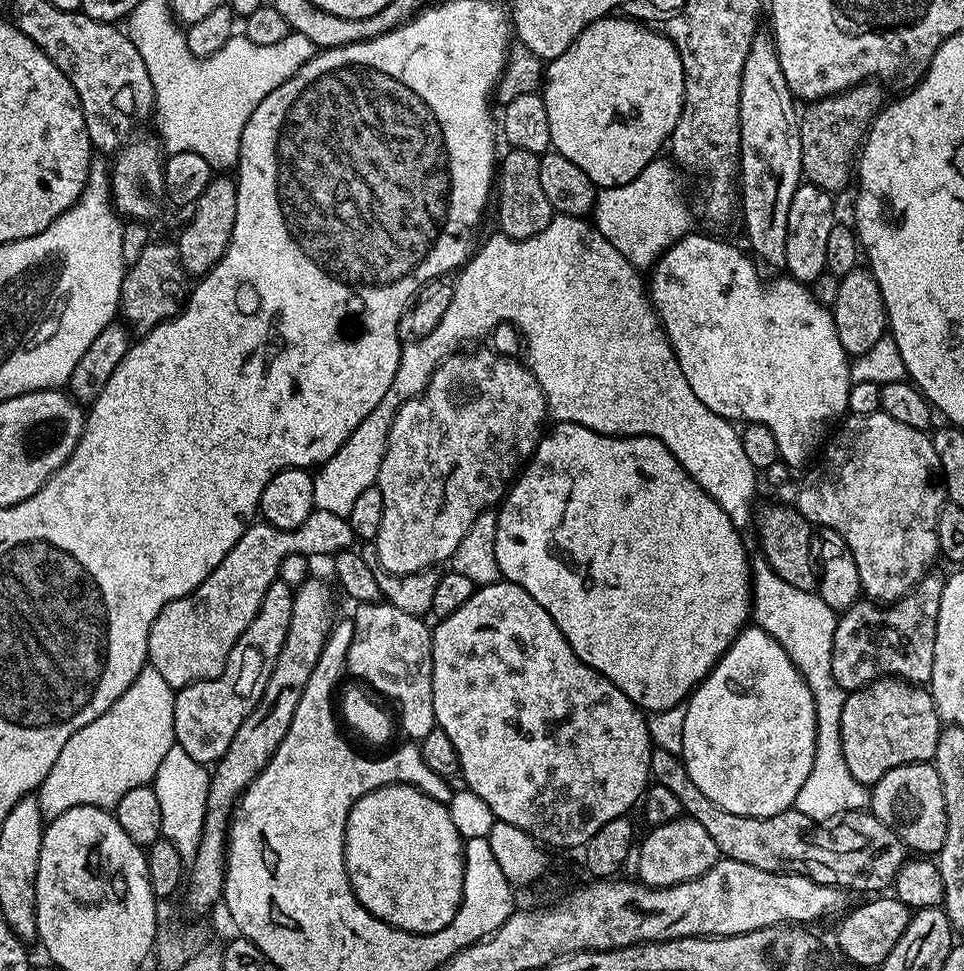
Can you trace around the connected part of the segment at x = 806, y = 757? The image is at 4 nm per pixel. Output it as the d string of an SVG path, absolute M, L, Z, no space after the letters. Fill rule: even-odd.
M755 626L741 630L711 674L692 691L684 709L686 726L682 726L680 756L690 782L710 802L730 814L750 818L770 818L795 805L798 790L802 790L802 782L806 782L810 766L814 766L814 694L810 694L810 686L790 662L790 654L778 646L773 636Z

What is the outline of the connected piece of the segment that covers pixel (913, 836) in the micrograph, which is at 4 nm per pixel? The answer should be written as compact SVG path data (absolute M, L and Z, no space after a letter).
M935 763L903 764L886 770L878 782L871 785L871 812L898 834L905 849L916 854L938 854L946 842L946 798L942 798L942 782Z

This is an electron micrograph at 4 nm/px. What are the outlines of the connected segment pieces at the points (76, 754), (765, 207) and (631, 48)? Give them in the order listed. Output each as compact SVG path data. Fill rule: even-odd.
M146 666L106 714L70 734L70 742L62 746L58 762L54 762L35 795L45 821L74 810L74 806L115 809L122 794L134 790L134 786L151 785L158 774L158 765L166 758L166 750L176 744L175 701L176 692L170 682L158 670Z
M757 31L754 42L750 42L750 54L742 66L742 86L740 87L740 166L738 169L738 208L744 211L744 236L751 255L761 265L769 264L778 270L786 262L786 222L790 218L790 202L794 202L794 190L802 183L802 145L799 138L800 112L797 97L793 96L782 74L782 62L778 62L776 41L771 31Z
M623 15L606 16L604 19L596 20L590 26L586 26L586 30L582 30L582 34L578 34L578 38L570 46L570 50L566 50L566 54L558 54L558 58L547 61L542 85L542 95L546 102L546 114L550 118L552 148L557 152L566 154L566 158L570 158L570 162L574 162L574 166L579 166L586 173L586 178L594 181L597 189L600 190L622 186L626 182L638 178L638 174L642 174L642 170L646 170L649 162L661 155L660 147L663 144L665 147L671 141L672 131L682 114L682 106L684 105L682 58L676 47L672 45L671 40L663 31L655 32L654 29L647 28L646 25L639 24L636 20L623 20L620 16Z

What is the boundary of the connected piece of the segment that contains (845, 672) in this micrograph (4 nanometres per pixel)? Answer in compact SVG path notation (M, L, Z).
M932 570L900 600L881 606L861 598L842 613L834 630L830 670L834 670L834 682L838 682L845 693L865 688L884 676L895 676L898 680L921 686L931 681L934 634L938 630L938 606L942 602L944 582L945 577Z

